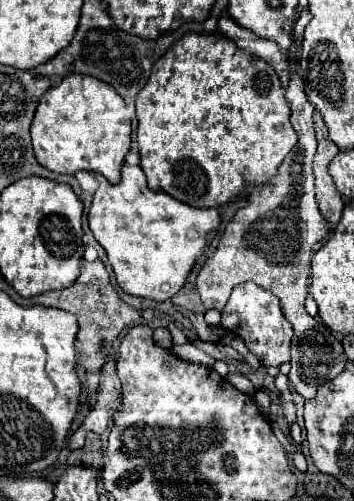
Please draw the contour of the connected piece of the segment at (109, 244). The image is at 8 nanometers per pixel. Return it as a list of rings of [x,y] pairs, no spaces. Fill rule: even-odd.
[[[127,162],[121,168],[121,180],[117,184],[107,182],[103,174],[95,174],[95,178],[99,182],[99,188],[93,194],[93,204],[89,210],[89,228],[95,240],[105,248],[119,286],[127,294],[133,294],[139,298],[151,298],[157,302],[163,302],[175,296],[179,288],[185,284],[191,266],[201,258],[201,254],[207,248],[205,234],[209,230],[219,228],[219,210],[217,208],[201,210],[189,204],[181,204],[161,190],[157,192],[149,190],[141,166],[131,166]]]

